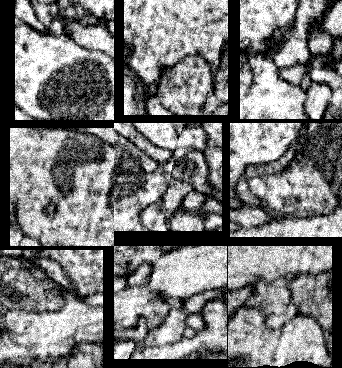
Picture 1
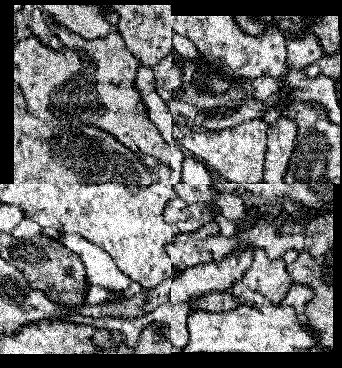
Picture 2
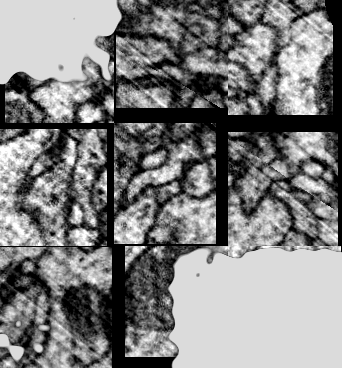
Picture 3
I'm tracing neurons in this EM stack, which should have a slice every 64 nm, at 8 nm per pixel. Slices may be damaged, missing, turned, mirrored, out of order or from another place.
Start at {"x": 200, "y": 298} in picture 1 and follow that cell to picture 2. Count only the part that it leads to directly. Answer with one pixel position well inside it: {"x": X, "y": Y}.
{"x": 213, "y": 303}

